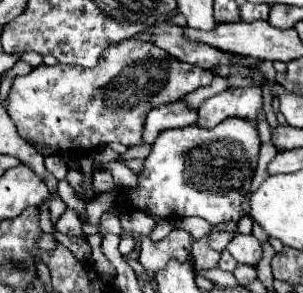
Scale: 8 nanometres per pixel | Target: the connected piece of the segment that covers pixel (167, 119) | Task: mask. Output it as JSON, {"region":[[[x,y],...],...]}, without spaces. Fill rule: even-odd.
{"region":[[[182,101],[168,103],[166,107],[156,107],[156,109],[154,109],[154,111],[150,111],[150,115],[146,117],[142,143],[152,145],[160,131],[174,129],[174,127],[194,125],[194,119],[198,119],[198,117],[196,117],[196,113],[194,113],[194,111],[190,111],[190,109],[186,109],[186,105],[184,105]]]}

